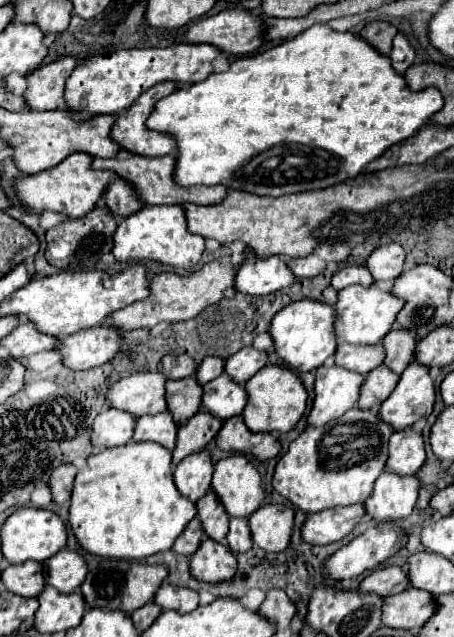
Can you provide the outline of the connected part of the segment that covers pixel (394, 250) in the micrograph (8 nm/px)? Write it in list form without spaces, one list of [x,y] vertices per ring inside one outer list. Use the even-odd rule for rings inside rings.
[[[388,243],[378,247],[366,267],[370,269],[374,281],[382,281],[382,279],[398,279],[404,271],[404,259],[406,259],[406,251],[402,249],[402,245],[398,243]]]

